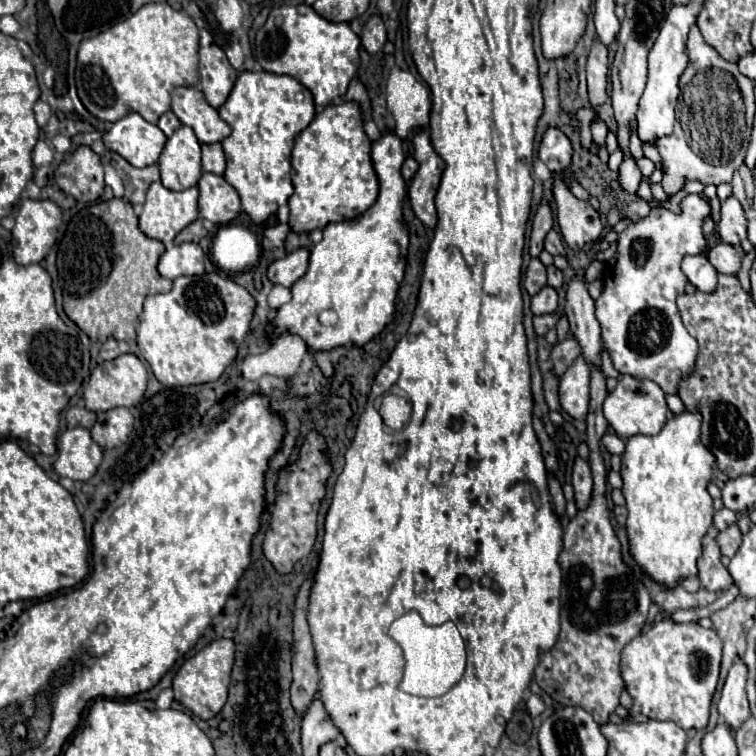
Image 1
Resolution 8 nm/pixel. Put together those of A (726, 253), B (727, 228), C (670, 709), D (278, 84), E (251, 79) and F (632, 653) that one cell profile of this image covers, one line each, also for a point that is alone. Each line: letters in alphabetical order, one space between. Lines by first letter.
A
B
C F
D E

